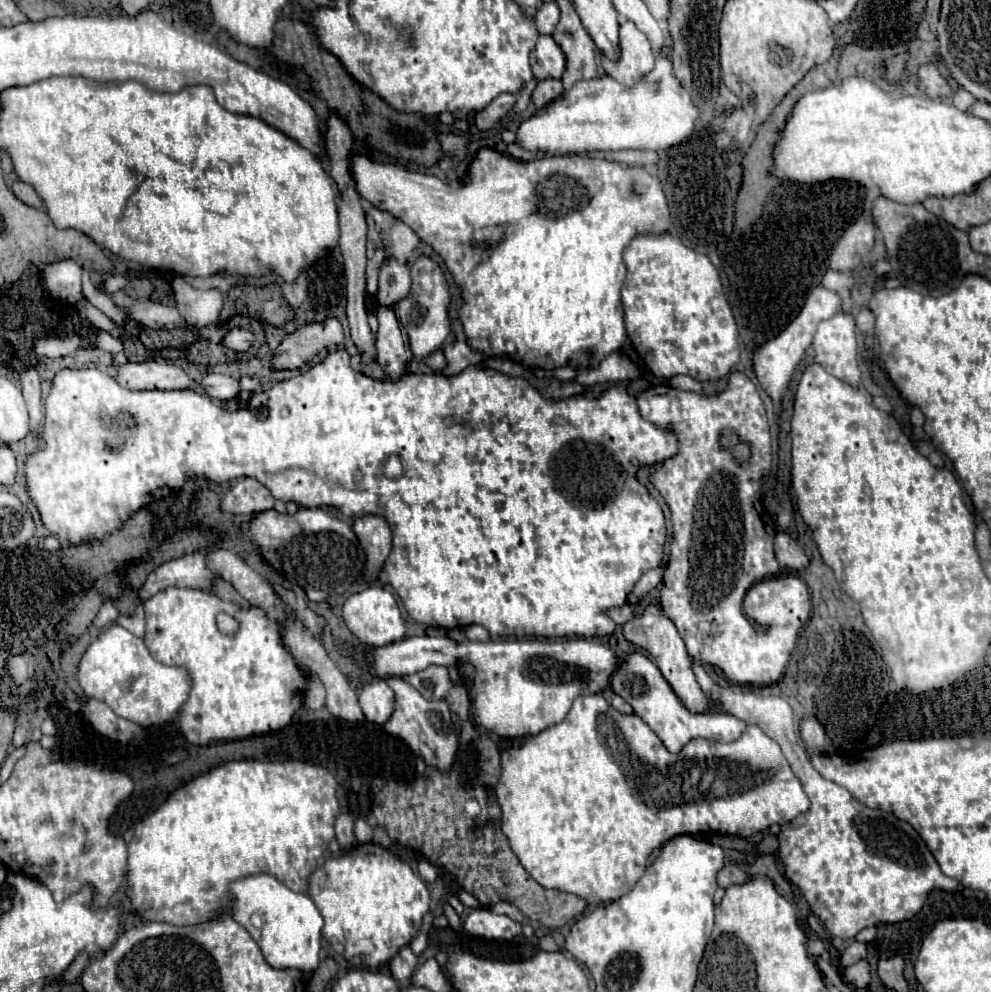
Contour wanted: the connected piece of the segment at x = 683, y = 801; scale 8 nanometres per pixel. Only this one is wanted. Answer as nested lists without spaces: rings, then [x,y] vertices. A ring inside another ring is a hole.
[[[593,693],[589,697],[577,697],[577,701],[573,701],[565,721],[527,737],[527,741],[517,747],[517,749],[509,749],[501,755],[501,779],[497,785],[497,799],[499,805],[503,809],[503,833],[509,839],[509,845],[513,849],[513,853],[519,857],[521,865],[527,869],[527,873],[541,883],[547,889],[557,889],[557,891],[565,891],[565,893],[575,893],[577,897],[585,899],[587,905],[601,905],[601,903],[609,903],[615,901],[619,897],[623,897],[625,893],[629,893],[629,889],[633,889],[633,885],[641,879],[641,873],[645,873],[647,867],[647,857],[651,855],[651,851],[655,847],[661,847],[665,841],[673,839],[675,835],[697,835],[697,833],[707,833],[707,831],[717,831],[717,833],[731,833],[731,835],[741,835],[741,837],[751,837],[763,829],[767,829],[773,823],[789,823],[793,821],[793,817],[797,817],[799,813],[809,809],[809,797],[805,795],[799,779],[793,775],[789,763],[785,761],[781,747],[777,745],[777,741],[773,741],[771,737],[767,737],[761,729],[757,729],[757,725],[747,725],[745,733],[733,741],[733,743],[719,743],[719,741],[707,741],[707,739],[693,739],[689,741],[679,753],[669,753],[665,749],[665,745],[661,743],[661,739],[649,729],[647,723],[643,723],[637,715],[623,715],[619,711],[615,711],[601,693]],[[601,729],[611,729],[617,735],[617,747],[611,747],[607,743],[607,737],[601,733]]]

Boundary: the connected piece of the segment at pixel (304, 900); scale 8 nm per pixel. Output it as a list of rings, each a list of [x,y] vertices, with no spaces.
[[[249,875],[237,879],[229,885],[229,893],[233,895],[233,907],[223,911],[227,911],[241,927],[249,931],[249,935],[259,943],[263,957],[271,967],[293,967],[303,973],[317,969],[323,917],[309,895],[287,889],[271,875]]]

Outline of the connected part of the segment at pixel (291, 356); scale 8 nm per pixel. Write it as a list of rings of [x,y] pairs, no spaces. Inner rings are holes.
[[[337,319],[305,325],[303,329],[285,337],[277,355],[273,357],[273,365],[277,369],[301,367],[317,353],[329,351],[327,347],[335,347],[341,341],[343,341],[343,329]]]

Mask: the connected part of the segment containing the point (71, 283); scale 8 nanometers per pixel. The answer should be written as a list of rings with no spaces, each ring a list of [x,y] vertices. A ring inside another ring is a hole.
[[[63,259],[49,263],[41,273],[41,285],[53,297],[61,301],[81,301],[81,265],[73,259]]]

